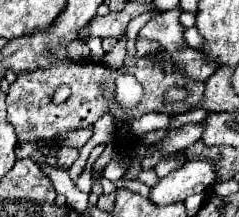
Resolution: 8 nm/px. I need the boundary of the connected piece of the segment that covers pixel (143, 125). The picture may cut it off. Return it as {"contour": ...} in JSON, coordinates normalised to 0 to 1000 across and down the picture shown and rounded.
{"contour":[[[657,516],[607,525],[607,535],[590,535],[582,553],[565,553],[565,571],[556,571],[556,618],[573,618],[573,636],[590,636],[590,627],[615,618],[623,599],[699,590],[699,581],[707,581],[707,553],[715,553],[707,525],[657,525]]]}

